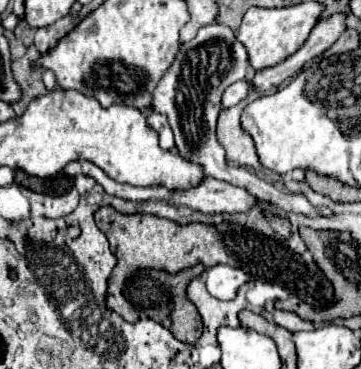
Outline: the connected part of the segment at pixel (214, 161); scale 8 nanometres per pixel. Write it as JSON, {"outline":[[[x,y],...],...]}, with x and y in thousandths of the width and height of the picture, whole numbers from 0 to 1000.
{"outline":[[[618,62],[573,68],[573,73],[551,79],[540,106],[529,106],[524,117],[507,117],[496,127],[496,144],[490,144],[485,165],[474,171],[468,192],[457,192],[457,203],[446,209],[446,225],[435,225],[435,236],[424,241],[418,295],[435,306],[457,306],[468,317],[468,339],[485,360],[490,409],[507,425],[518,425],[524,436],[557,447],[568,458],[573,480],[612,485],[612,491],[645,496],[657,507],[679,507],[712,539],[751,550],[784,572],[834,577],[850,588],[922,588],[917,566],[873,561],[839,528],[795,528],[673,453],[640,453],[640,458],[629,453],[618,398],[601,388],[601,371],[596,371],[596,333],[601,333],[601,312],[612,301],[618,247],[640,225],[679,214],[684,192],[690,192],[684,138],[651,106],[651,89]]]}

